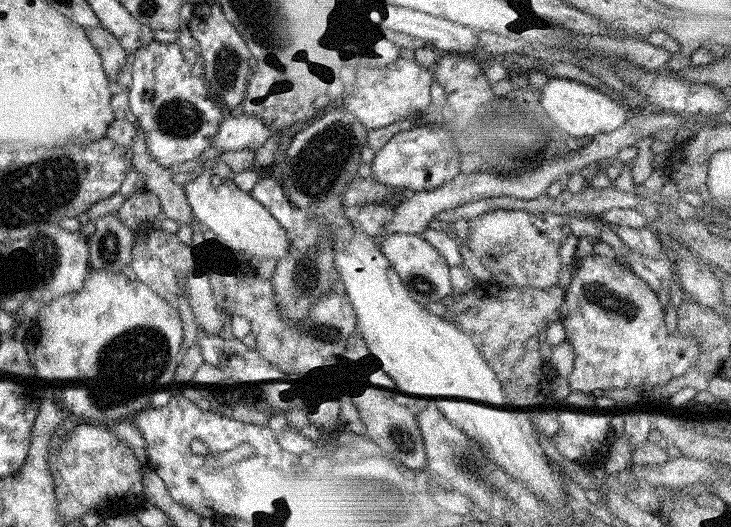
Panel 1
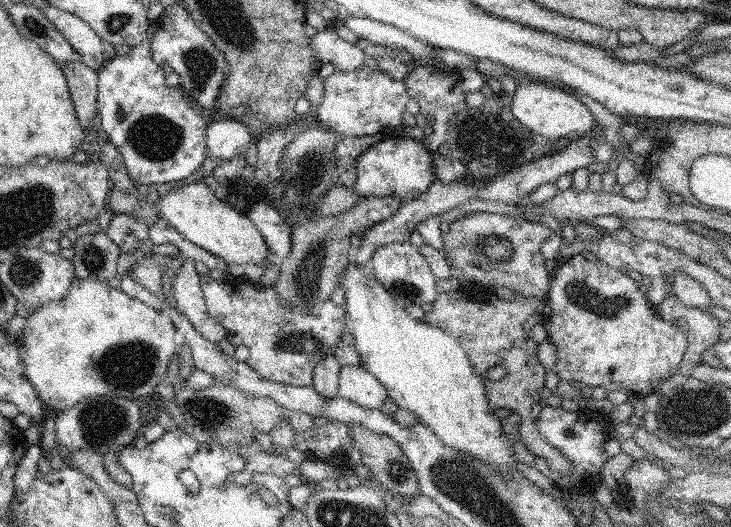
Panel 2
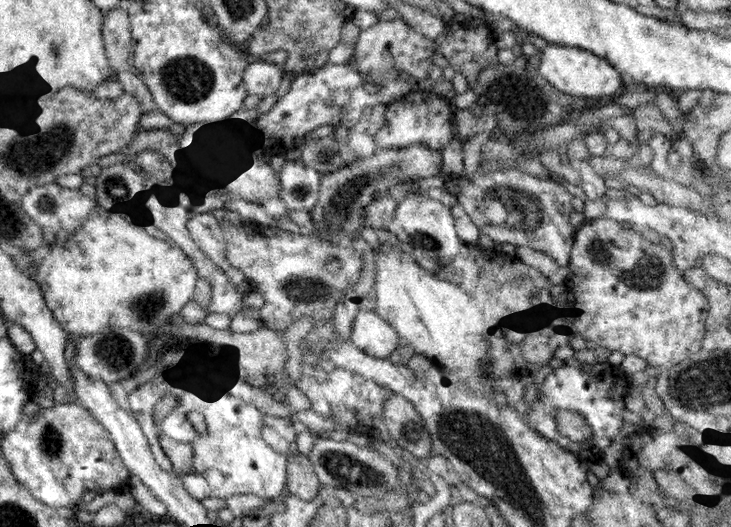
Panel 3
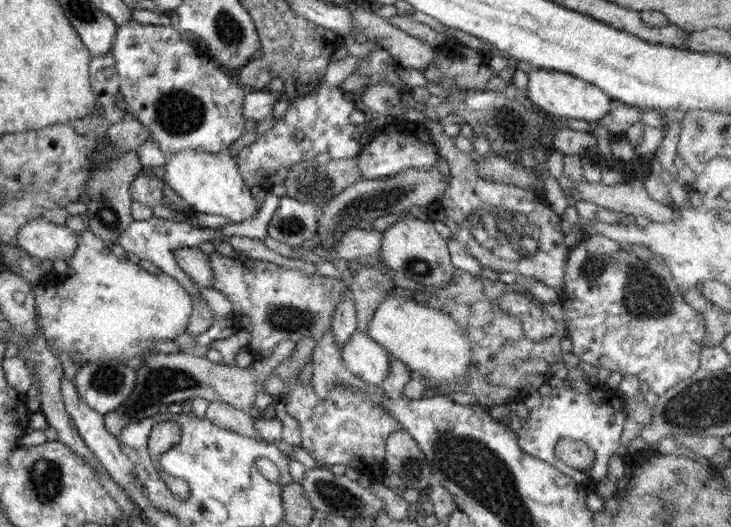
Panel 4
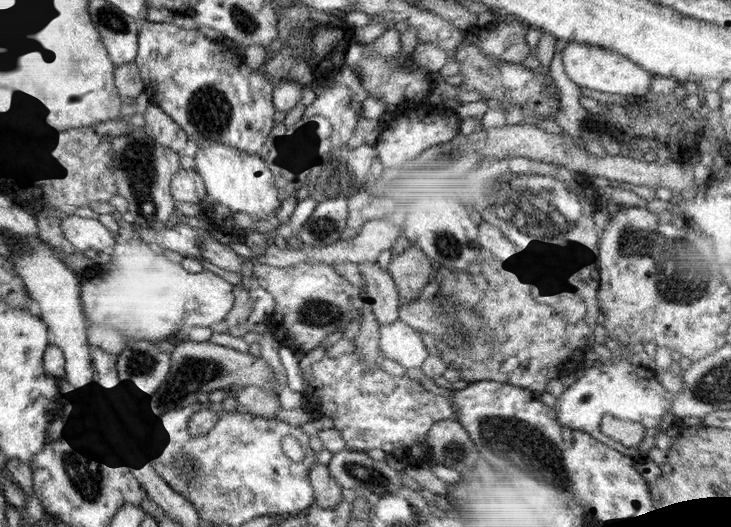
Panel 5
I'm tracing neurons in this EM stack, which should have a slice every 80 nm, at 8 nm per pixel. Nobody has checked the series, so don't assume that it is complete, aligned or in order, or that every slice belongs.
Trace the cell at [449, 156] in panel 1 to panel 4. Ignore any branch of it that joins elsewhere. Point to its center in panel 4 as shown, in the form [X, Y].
[398, 146]

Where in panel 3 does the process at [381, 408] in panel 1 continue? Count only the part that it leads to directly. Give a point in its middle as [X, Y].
[404, 423]

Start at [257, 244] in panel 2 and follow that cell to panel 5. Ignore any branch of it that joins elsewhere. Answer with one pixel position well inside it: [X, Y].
[241, 183]

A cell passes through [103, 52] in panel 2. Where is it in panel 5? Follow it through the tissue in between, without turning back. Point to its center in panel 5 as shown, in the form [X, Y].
[128, 1]

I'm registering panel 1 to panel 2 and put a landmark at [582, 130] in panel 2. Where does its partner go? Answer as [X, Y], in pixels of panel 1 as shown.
[605, 125]

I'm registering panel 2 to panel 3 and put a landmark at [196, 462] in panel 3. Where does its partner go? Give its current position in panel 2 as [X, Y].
[186, 519]

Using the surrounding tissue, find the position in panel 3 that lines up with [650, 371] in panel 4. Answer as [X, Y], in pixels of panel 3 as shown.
[654, 348]

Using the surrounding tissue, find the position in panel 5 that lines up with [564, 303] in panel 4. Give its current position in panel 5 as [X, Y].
[596, 286]

